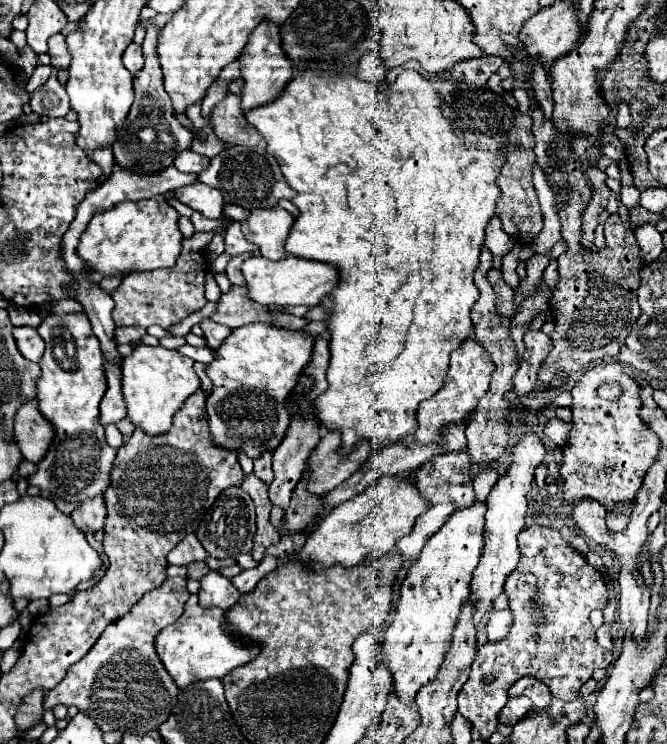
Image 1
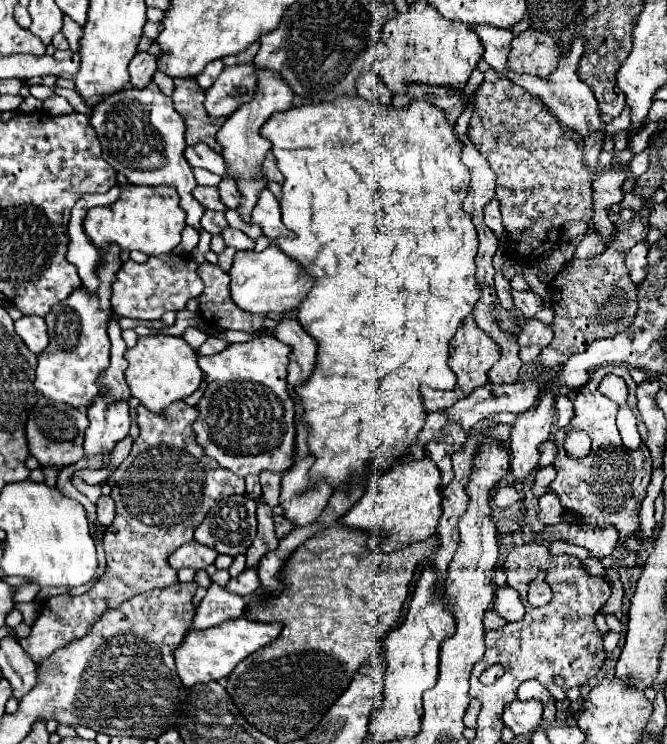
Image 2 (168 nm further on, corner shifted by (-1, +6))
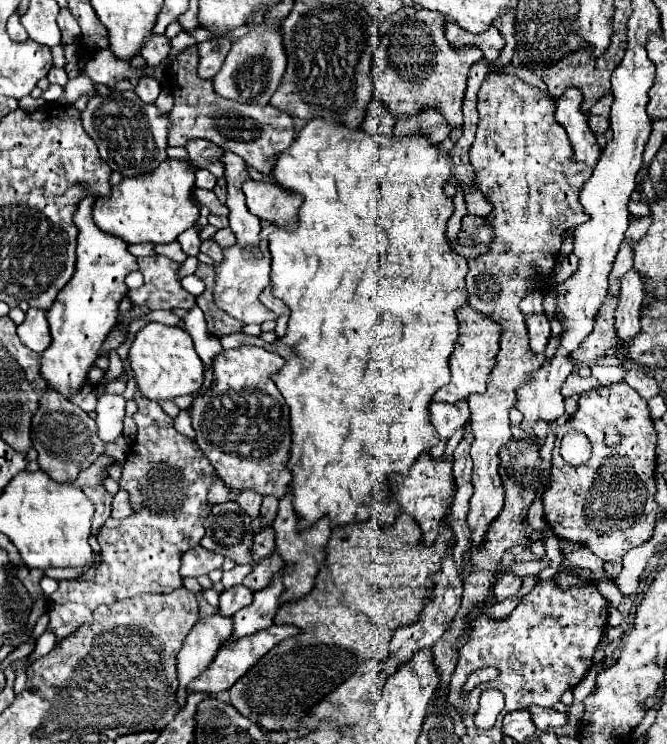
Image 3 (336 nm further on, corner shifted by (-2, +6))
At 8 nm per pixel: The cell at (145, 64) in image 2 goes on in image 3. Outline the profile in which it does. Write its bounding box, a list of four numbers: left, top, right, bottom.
[136,77,160,103]

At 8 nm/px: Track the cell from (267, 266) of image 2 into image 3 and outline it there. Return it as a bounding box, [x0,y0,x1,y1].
[214,151,276,323]

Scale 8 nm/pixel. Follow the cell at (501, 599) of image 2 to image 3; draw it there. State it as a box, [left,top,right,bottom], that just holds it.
[494,573,522,601]

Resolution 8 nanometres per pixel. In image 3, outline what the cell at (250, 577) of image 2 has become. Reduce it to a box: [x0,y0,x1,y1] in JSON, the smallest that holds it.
[218,585,252,617]

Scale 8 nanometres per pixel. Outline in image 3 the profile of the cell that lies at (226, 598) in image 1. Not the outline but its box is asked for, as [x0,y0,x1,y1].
[178,615,232,709]

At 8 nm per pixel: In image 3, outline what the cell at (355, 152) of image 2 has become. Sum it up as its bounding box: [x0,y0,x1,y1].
[244,119,468,531]

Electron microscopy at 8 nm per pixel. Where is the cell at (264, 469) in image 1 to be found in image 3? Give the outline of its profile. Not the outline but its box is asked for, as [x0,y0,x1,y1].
[260,497,278,527]

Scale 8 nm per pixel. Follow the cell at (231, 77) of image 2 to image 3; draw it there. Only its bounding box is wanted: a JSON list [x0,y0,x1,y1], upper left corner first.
[214,21,286,105]

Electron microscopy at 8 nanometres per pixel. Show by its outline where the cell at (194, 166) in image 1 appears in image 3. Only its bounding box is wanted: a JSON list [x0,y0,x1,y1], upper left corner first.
[186,139,224,177]

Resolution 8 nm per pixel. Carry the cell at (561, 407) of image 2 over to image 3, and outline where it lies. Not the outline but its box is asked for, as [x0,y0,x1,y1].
[562,373,600,398]

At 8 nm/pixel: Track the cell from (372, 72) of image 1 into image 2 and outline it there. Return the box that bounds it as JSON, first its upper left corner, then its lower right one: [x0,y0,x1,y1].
[357,71,391,105]

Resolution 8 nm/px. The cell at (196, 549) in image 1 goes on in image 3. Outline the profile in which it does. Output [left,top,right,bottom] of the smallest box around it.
[180,547,224,577]

